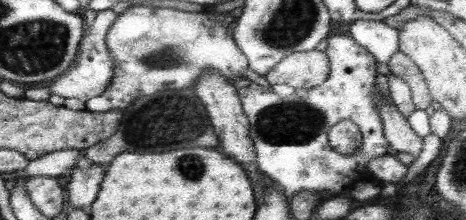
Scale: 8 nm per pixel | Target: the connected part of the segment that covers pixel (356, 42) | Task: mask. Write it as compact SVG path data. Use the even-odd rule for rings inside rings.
M368 19L353 22L348 32L348 35L338 34L328 37L325 52L331 61L331 75L318 88L307 89L305 96L292 94L282 97L274 93L271 87L262 86L256 89L246 86L238 90L243 100L243 110L251 122L251 138L255 142L259 170L272 178L288 199L302 190L322 192L328 196L348 193L348 187L351 189L357 181L368 176L365 163L387 156L386 151L390 142L385 134L383 117L378 105L375 104L376 75L378 75L376 62L389 64L391 57L400 51L400 32L385 22ZM342 120L355 121L363 133L363 144L352 156L337 152L329 141L330 128Z

